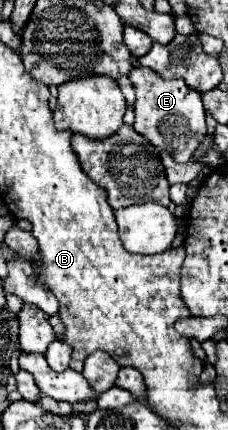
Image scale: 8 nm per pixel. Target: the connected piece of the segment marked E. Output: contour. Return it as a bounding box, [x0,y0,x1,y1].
[129,66,207,162]

